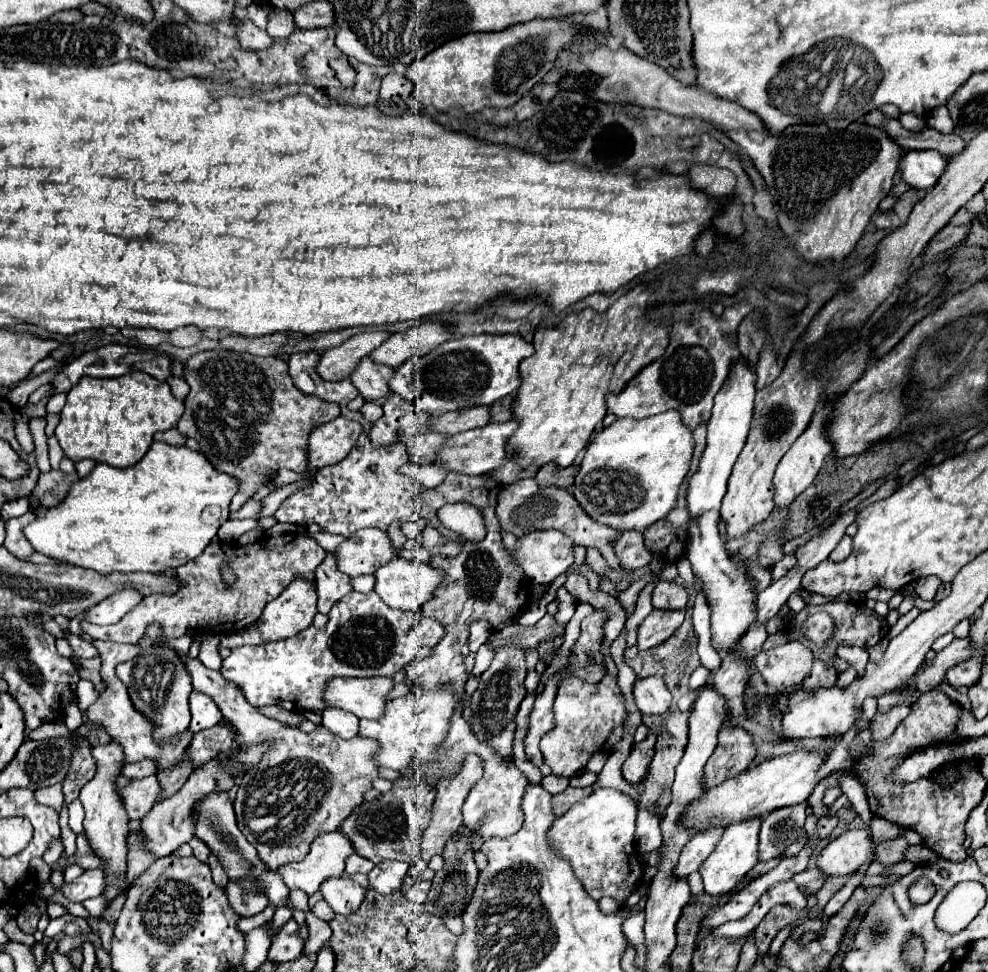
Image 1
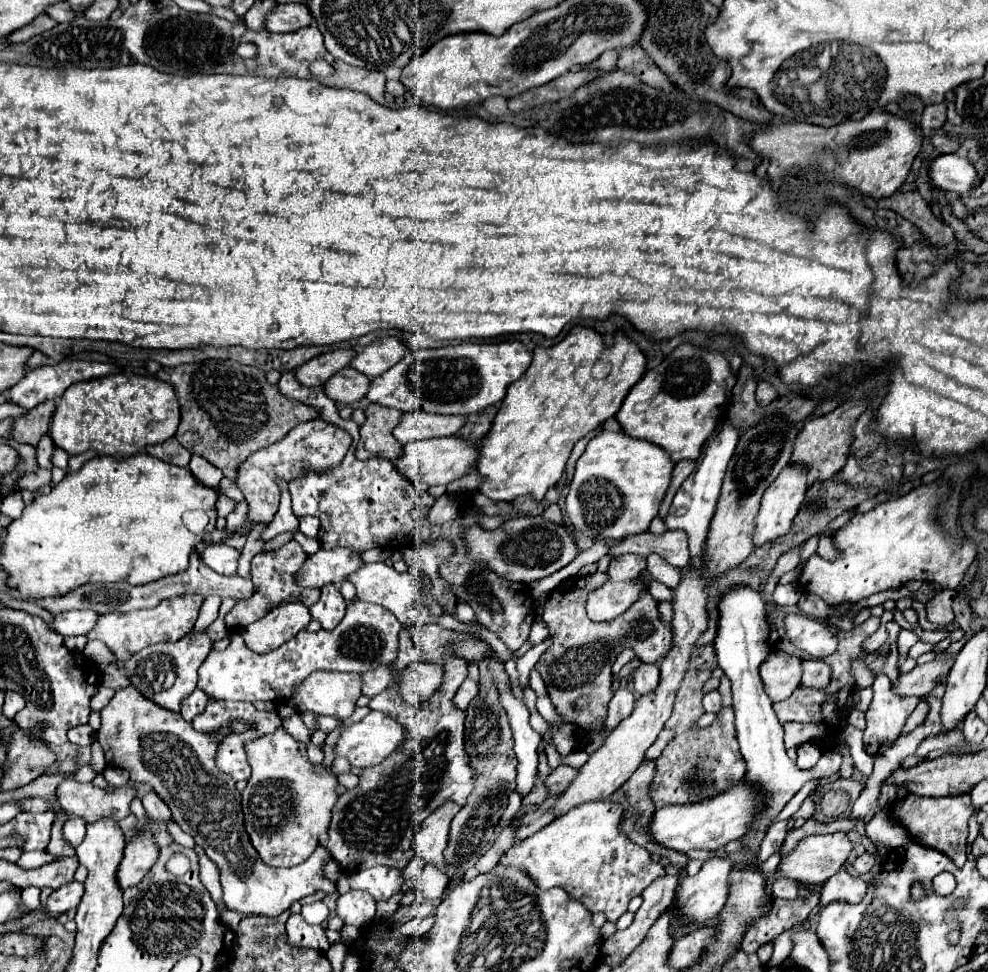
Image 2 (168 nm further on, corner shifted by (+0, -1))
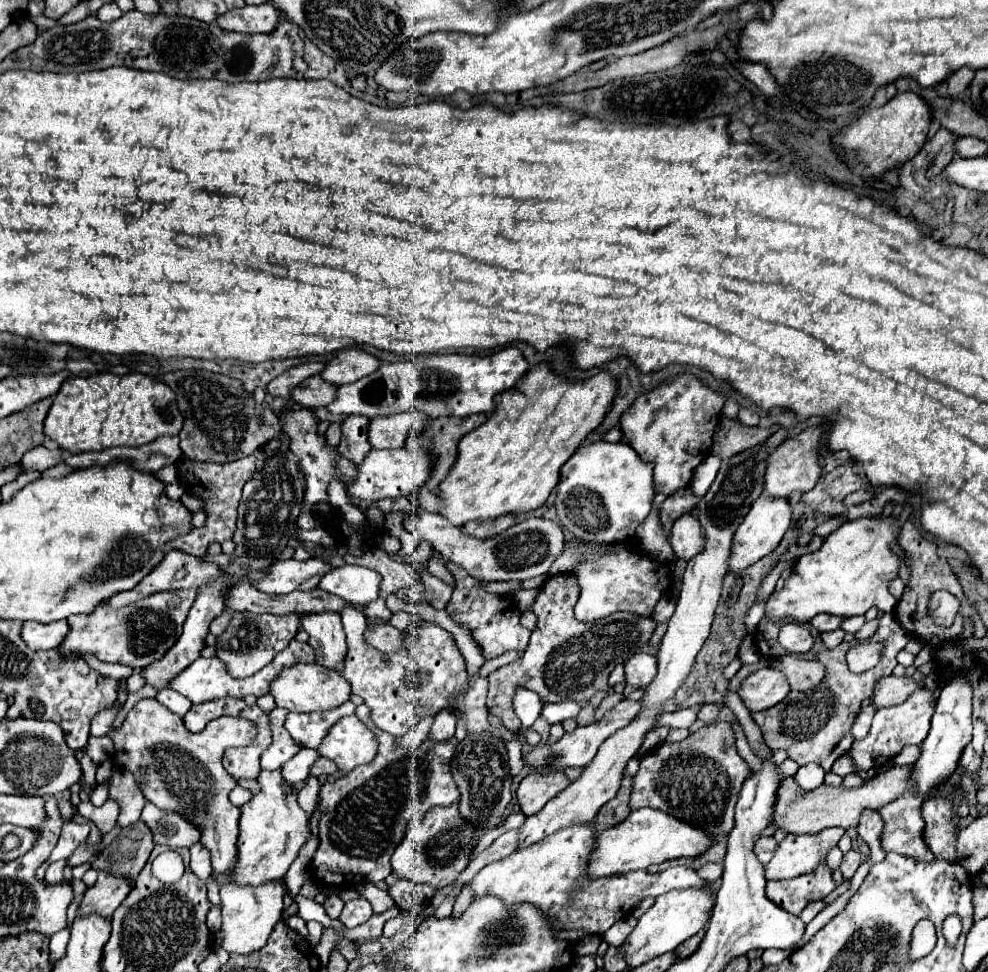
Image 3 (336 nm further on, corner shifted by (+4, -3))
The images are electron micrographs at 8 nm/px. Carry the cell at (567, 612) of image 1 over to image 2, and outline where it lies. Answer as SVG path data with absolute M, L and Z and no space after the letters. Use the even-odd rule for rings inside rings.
M549 635L547 639L543 639L541 643L537 643L537 645L533 645L523 657L519 657L517 659L517 671L519 671L519 683L521 683L521 687L525 687L529 681L529 671L535 667L535 663L537 663L537 659L541 657L541 653L545 653L545 649L549 649L549 645L553 643L553 637Z

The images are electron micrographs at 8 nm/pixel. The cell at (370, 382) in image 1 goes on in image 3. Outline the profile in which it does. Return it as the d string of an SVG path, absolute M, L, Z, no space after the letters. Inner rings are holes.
M311 375L291 391L291 399L307 409L325 407L335 399L335 387L331 387L331 383L323 383L319 375Z

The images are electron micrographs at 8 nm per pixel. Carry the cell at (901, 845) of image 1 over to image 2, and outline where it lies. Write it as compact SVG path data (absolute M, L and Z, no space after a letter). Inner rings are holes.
M863 853L863 855L857 857L855 863L853 863L853 867L855 867L859 873L869 873L869 871L875 869L875 865L877 865L877 857L875 857L873 853Z

